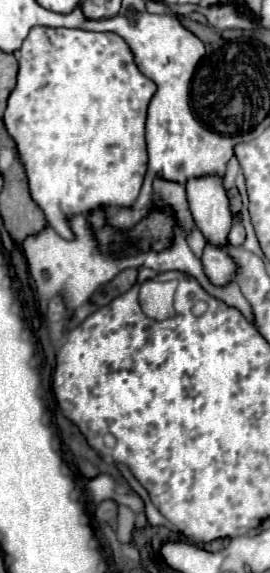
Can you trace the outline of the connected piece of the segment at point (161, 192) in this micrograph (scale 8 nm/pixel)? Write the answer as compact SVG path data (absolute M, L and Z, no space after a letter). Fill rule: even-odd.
M157 176L153 182L153 192L159 196L159 204L171 204L171 208L175 208L175 212L179 212L179 220L183 220L181 230L189 232L193 226L193 218L191 218L191 212L187 206L185 186L181 182L173 182L173 180L165 180L165 178Z

